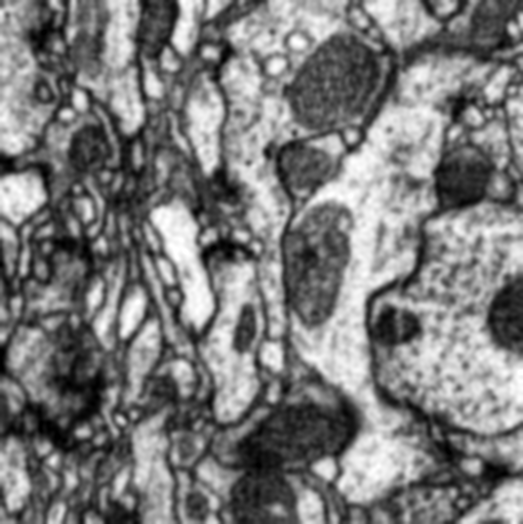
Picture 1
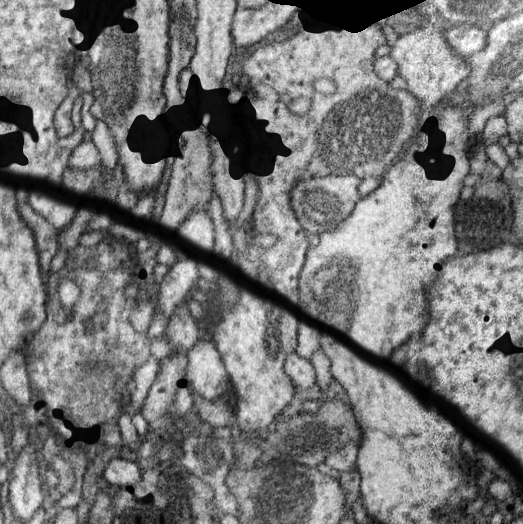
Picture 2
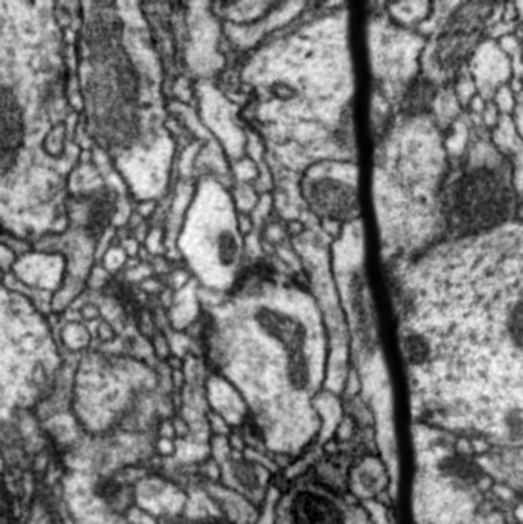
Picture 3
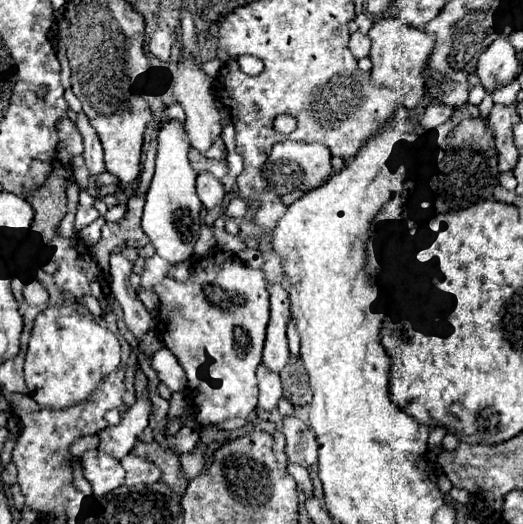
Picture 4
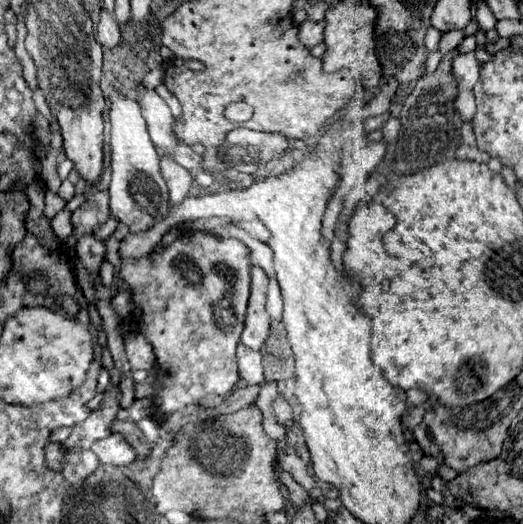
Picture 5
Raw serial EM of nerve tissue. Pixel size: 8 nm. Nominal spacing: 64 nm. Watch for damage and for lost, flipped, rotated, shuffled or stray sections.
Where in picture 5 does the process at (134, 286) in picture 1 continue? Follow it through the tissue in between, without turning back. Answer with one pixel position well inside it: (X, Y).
(354, 425)

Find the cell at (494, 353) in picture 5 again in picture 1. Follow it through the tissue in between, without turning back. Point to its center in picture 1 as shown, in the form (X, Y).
(486, 275)

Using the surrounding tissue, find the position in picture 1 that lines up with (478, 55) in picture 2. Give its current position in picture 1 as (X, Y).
(448, 17)

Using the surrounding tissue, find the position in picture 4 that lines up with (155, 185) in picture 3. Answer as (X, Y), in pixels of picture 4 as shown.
(126, 157)

